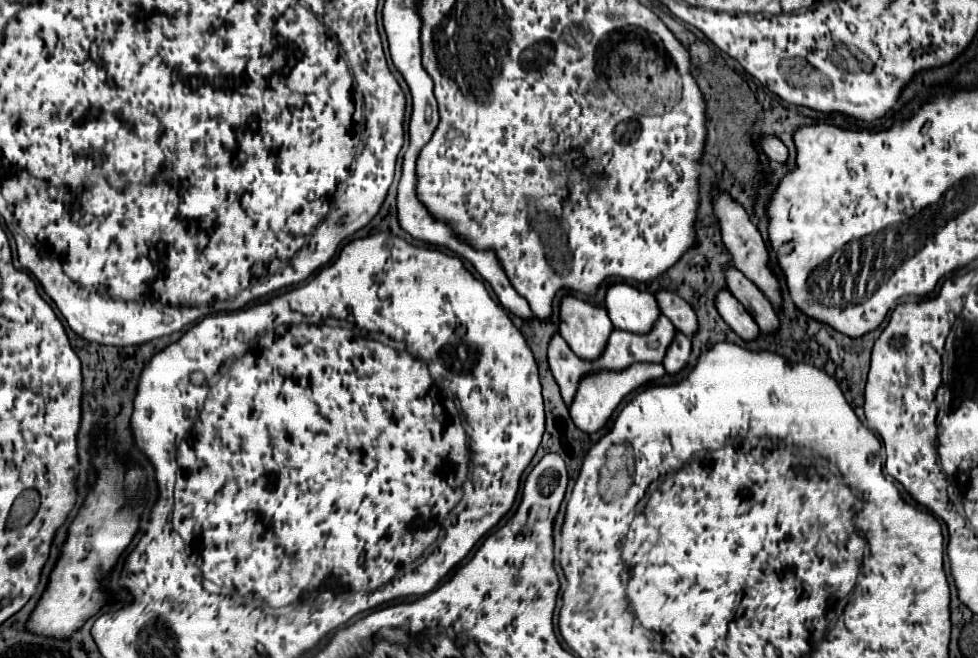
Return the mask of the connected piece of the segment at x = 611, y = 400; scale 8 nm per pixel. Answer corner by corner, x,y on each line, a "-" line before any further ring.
635,363
635,365
629,365
627,369
621,369
619,373
587,373
587,377
579,381
579,391
575,393
575,401
571,401
571,407
569,407
571,419
581,431
595,433
607,423
607,419
611,417
611,413
627,393
663,375
665,375
665,369
661,363

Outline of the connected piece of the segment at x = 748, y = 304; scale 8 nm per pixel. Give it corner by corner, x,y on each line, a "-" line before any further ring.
727,265
725,269
725,287
739,303
743,303
763,333
773,333
779,327
771,301
733,265

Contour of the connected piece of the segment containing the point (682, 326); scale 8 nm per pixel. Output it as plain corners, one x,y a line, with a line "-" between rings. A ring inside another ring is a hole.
655,291
653,295
659,301
661,313
675,325
675,329
679,329
687,337
691,337
697,331
697,317
691,305
687,305
687,301
667,291

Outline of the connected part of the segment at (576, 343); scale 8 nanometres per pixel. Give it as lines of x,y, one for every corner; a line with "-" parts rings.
571,293
559,303
559,333
583,359
597,359
607,343
613,325
601,305
583,301

